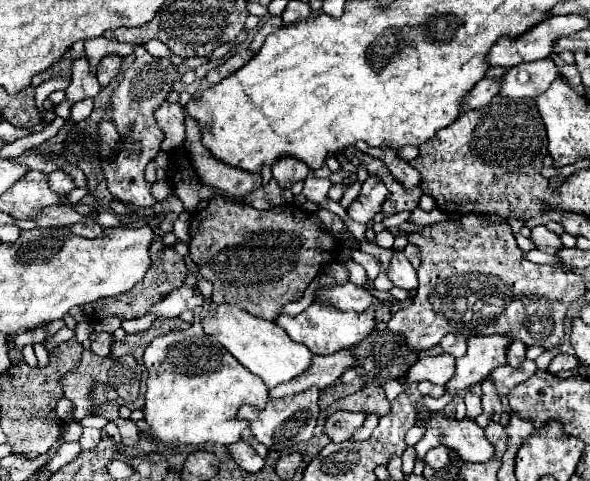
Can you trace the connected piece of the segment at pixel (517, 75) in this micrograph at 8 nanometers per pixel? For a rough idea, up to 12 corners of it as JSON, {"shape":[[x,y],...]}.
{"shape":[[551,57],[515,65],[499,95],[537,97],[557,77]]}

